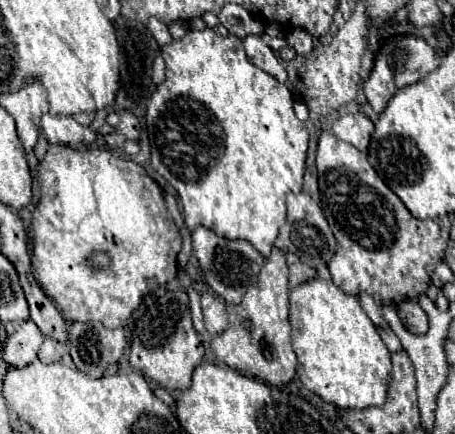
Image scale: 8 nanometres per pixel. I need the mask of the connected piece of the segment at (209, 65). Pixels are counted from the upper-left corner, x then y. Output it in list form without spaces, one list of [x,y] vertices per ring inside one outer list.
[[[212,28],[204,30],[188,30],[182,40],[174,40],[172,44],[162,48],[162,56],[166,60],[166,80],[156,88],[152,98],[148,100],[146,108],[146,126],[148,126],[148,138],[152,148],[152,168],[164,176],[164,180],[178,192],[184,208],[184,222],[188,230],[194,230],[196,226],[206,226],[208,230],[214,230],[218,236],[228,240],[248,240],[262,256],[270,256],[272,246],[278,238],[278,230],[282,224],[286,224],[286,194],[290,190],[302,190],[302,176],[306,170],[306,150],[308,150],[308,130],[304,122],[300,122],[294,114],[294,100],[292,92],[286,84],[278,82],[274,76],[266,74],[258,66],[254,66],[244,52],[242,40],[236,36],[222,36]]]

